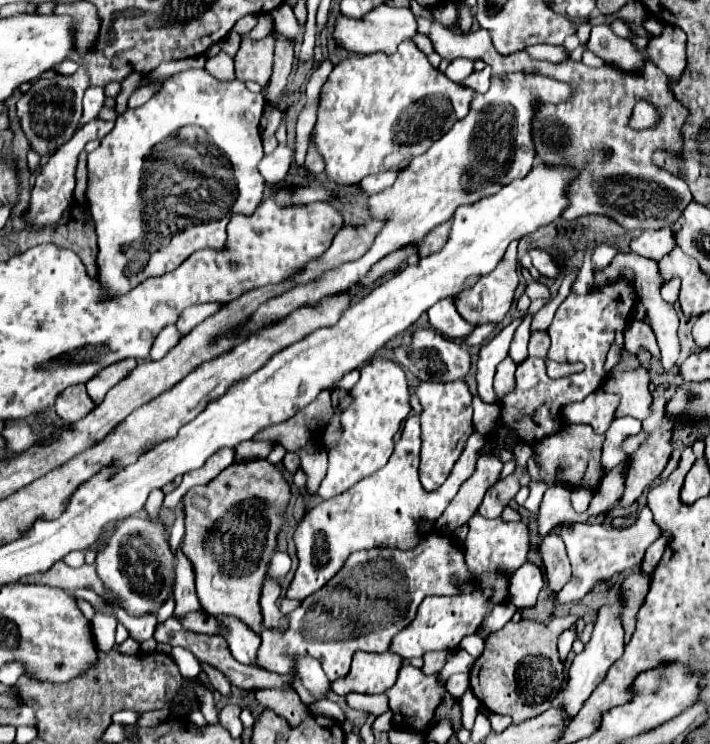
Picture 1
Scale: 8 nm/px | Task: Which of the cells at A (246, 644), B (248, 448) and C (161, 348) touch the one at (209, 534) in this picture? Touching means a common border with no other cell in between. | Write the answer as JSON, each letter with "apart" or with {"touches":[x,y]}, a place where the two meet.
{"A":{"touches":[240,620]},"B":{"touches":[250,459]},"C":"apart"}

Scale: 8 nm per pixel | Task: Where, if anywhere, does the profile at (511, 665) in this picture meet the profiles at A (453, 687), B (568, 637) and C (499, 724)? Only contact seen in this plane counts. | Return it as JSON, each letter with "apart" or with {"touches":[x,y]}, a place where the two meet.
{"A":{"touches":[469,681]},"B":{"touches":[557,644]},"C":{"touches":[505,715]}}

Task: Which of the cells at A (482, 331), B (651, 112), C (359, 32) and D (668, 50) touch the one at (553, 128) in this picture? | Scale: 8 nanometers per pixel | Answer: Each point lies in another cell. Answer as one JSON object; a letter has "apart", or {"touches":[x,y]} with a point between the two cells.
{"A":"apart","B":{"touches":[632,111]},"C":{"touches":[417,25]},"D":{"touches":[658,66]}}

